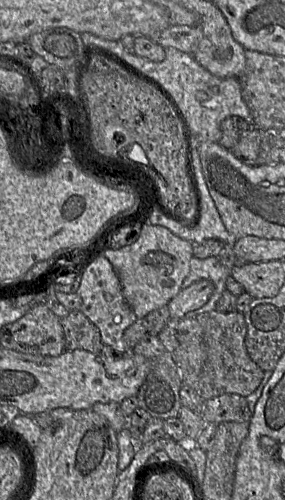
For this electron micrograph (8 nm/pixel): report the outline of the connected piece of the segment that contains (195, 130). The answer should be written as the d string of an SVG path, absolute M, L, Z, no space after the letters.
M86 32L81 33L80 36L84 45L89 45L92 51L109 51L116 53L122 59L141 70L152 79L159 82L173 97L182 114L184 115L193 135L198 136L198 139L206 139L210 142L219 142L221 138L221 122L230 116L239 116L252 124L251 112L242 97L241 79L237 77L216 77L203 68L191 54L182 52L172 47L165 48L166 57L163 61L153 62L135 54L126 52L120 41L106 40Z

